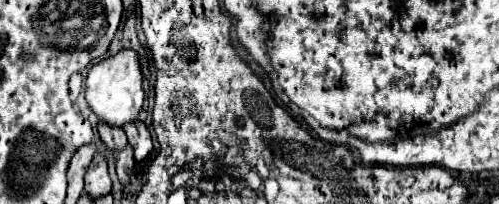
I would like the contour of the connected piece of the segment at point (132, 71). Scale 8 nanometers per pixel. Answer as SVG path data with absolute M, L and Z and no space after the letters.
M125 49L91 67L87 81L85 81L85 99L99 121L103 121L111 127L123 127L125 123L135 121L139 117L143 97L145 97L141 83L143 81L141 81L139 57L135 51Z

